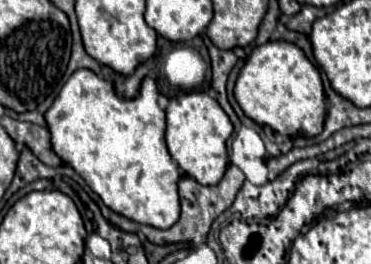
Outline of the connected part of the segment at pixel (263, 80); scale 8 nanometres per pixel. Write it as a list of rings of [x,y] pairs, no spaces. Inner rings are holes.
[[[268,41],[254,47],[242,67],[234,95],[242,111],[258,125],[268,125],[280,135],[314,137],[324,125],[326,101],[320,71],[306,59],[304,51],[288,41]]]

